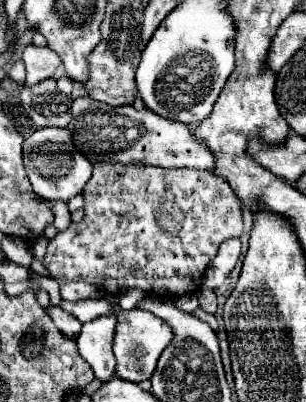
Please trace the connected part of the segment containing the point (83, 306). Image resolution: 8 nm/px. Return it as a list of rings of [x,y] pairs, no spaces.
[[[83,299],[77,303],[62,300],[60,307],[73,317],[77,317],[81,323],[87,323],[103,313],[109,313],[109,303],[105,299]]]

